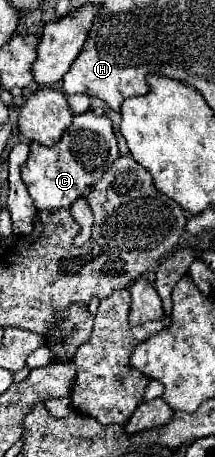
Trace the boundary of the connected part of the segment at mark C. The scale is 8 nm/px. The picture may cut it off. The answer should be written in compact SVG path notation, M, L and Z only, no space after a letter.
M92 112L74 116L70 130L66 130L56 146L46 147L32 142L29 149L28 160L22 166L22 182L40 212L70 210L70 206L86 196L118 158L112 122L106 116L94 116Z

